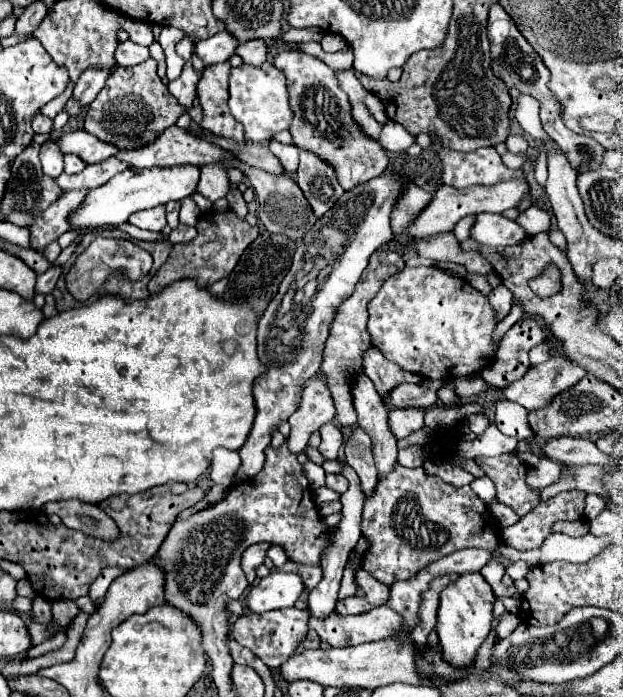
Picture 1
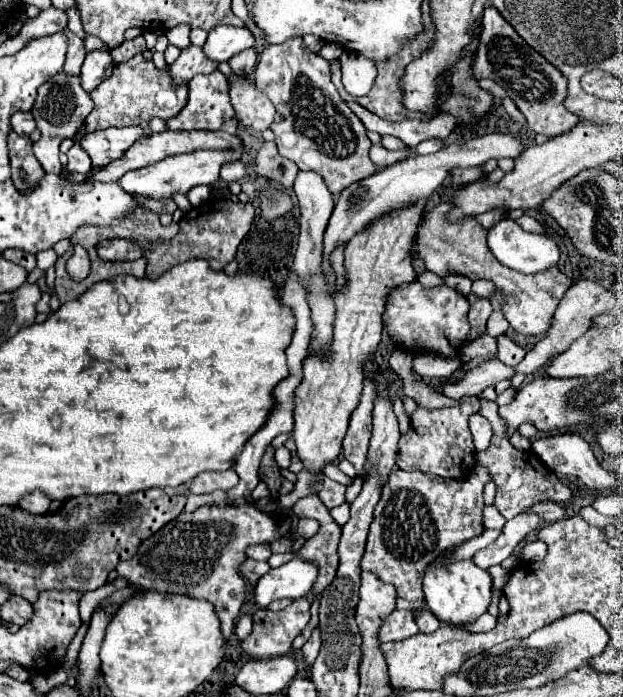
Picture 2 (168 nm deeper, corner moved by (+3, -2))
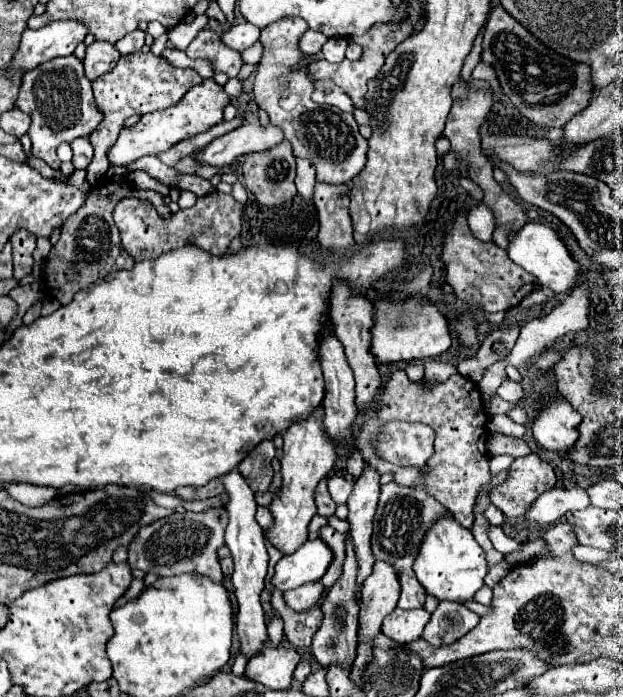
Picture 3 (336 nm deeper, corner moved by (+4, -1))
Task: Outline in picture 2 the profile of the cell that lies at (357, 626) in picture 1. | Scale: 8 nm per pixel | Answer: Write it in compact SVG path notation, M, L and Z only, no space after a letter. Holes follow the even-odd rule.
M394 609L382 621L382 627L380 627L380 633L378 633L378 641L380 643L384 643L384 641L400 641L400 639L408 639L408 637L412 637L416 633L418 633L418 627L416 627L412 611Z

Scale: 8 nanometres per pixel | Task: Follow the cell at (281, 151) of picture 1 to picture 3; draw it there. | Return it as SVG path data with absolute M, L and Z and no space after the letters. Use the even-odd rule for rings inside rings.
M283 140L283 144L265 150L265 152L257 152L257 154L247 154L245 162L243 162L243 180L247 190L255 196L255 200L259 204L265 206L279 206L287 200L291 200L297 194L295 188L295 156L293 156L293 148L287 140Z

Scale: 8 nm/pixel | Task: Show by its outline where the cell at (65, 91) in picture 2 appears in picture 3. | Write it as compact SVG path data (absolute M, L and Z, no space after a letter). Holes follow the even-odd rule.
M75 56L53 58L27 72L23 76L15 106L31 116L29 138L33 142L33 156L45 160L53 170L59 170L61 164L55 154L57 146L63 142L73 142L79 136L91 134L103 120L103 114L97 108L91 92L91 82L83 72L83 62Z

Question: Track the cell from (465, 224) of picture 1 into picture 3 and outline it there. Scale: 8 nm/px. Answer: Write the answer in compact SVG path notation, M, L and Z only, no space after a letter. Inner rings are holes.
M479 204L477 208L473 208L467 216L469 228L473 232L475 238L479 238L481 242L489 242L493 240L493 230L495 230L495 216L491 214L489 208L485 208L483 204Z

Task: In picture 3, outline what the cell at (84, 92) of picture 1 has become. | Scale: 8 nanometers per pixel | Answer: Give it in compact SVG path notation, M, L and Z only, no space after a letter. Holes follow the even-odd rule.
M93 42L89 48L87 48L87 56L83 60L85 64L85 76L93 82L97 80L99 76L107 74L119 60L119 50L109 44L109 42Z

